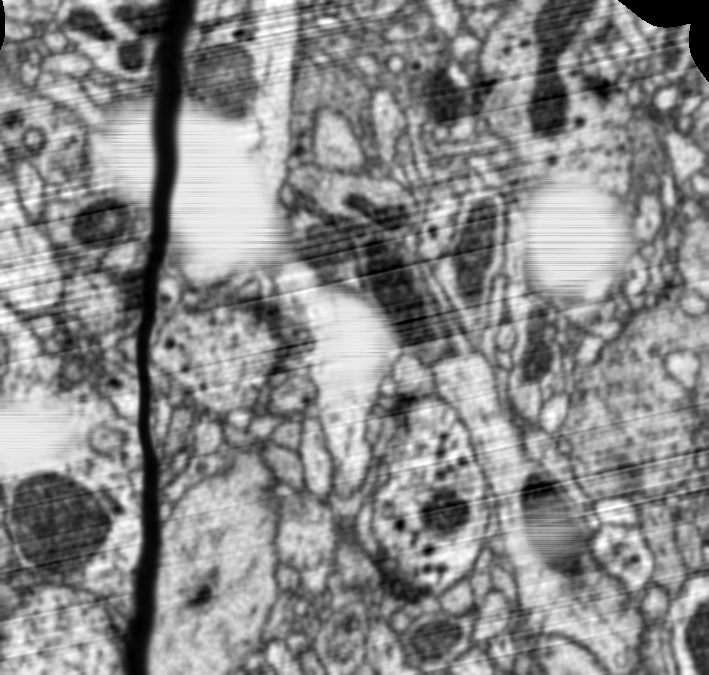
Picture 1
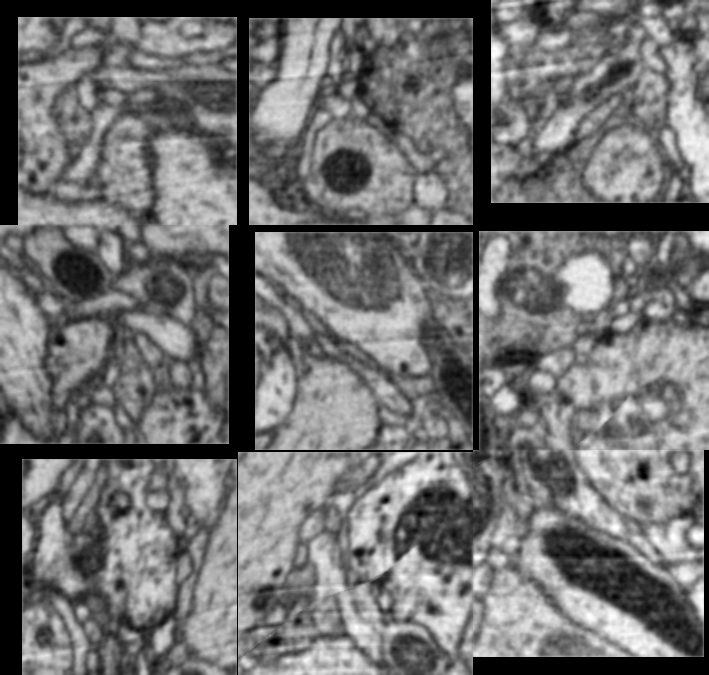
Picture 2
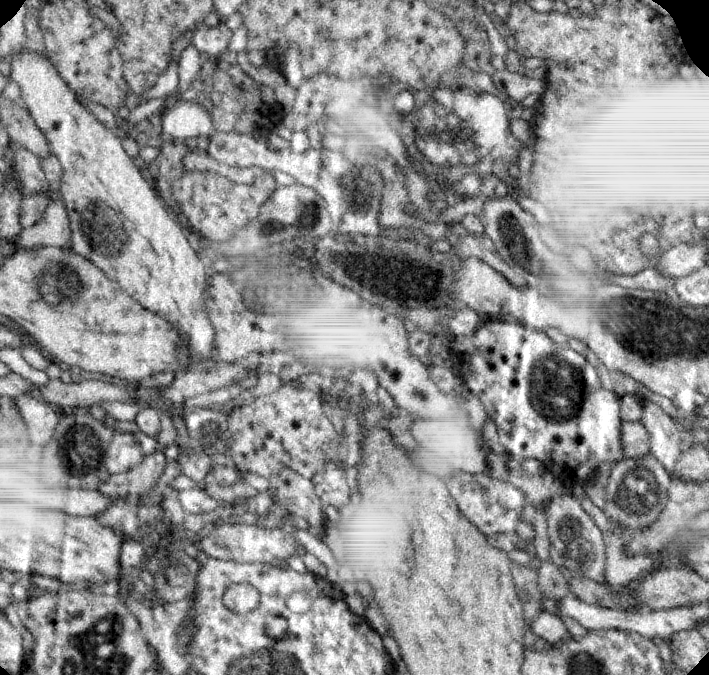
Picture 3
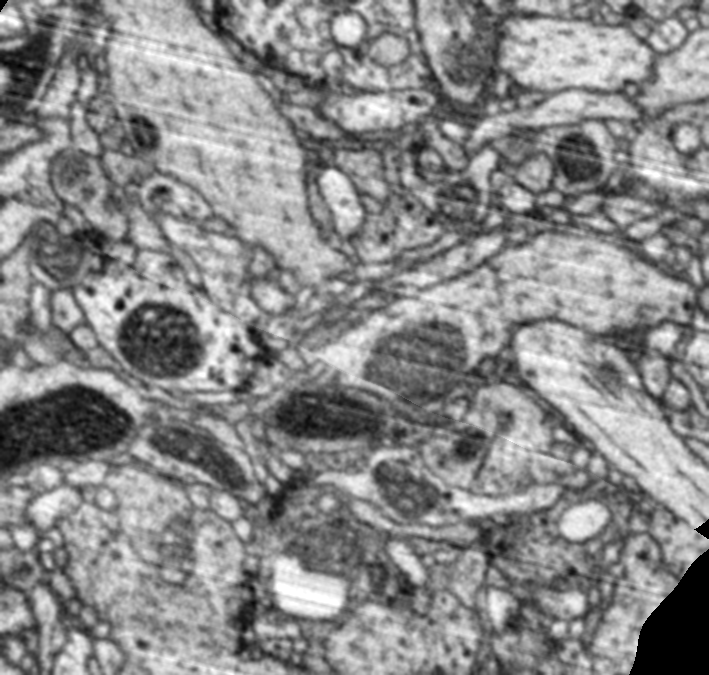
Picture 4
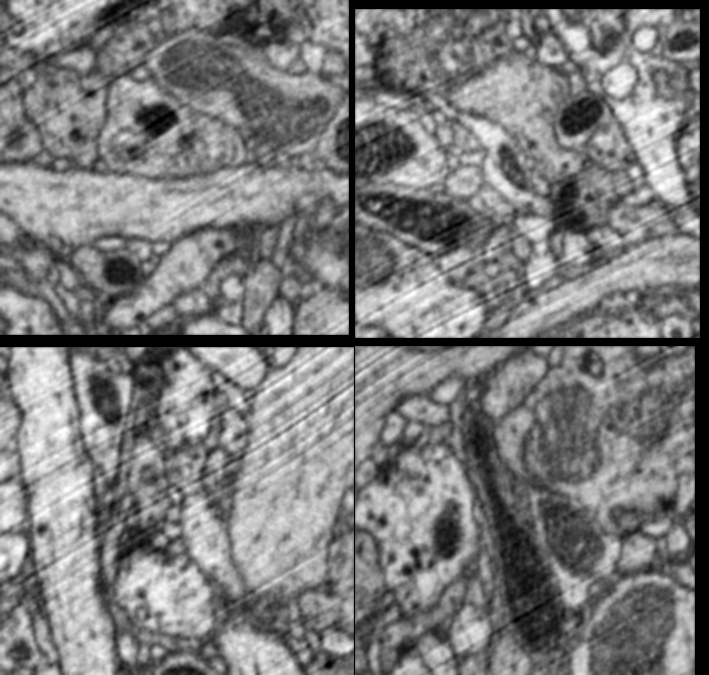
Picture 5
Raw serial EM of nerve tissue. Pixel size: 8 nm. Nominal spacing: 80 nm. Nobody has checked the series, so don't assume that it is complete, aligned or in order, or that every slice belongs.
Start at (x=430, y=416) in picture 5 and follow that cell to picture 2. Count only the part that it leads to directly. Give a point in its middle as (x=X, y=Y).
(x=387, y=393)

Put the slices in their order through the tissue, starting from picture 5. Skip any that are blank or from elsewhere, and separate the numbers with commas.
5, 2, 4, 3, 1

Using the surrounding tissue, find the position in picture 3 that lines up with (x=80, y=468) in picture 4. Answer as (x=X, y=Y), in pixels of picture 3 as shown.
(x=666, y=285)

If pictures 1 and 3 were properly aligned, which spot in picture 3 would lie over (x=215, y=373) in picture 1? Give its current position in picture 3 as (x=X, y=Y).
(x=297, y=451)

